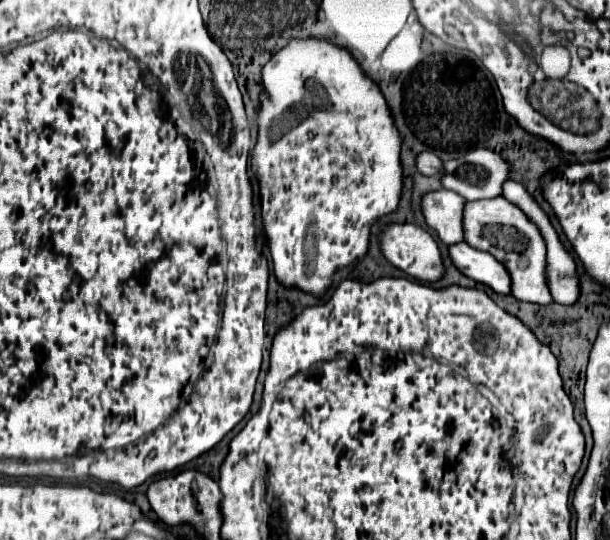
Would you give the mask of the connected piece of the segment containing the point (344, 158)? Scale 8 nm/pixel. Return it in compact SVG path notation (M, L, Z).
M305 37L305 39L291 39L283 49L279 49L261 69L261 83L263 91L259 95L259 111L257 111L257 143L253 147L251 155L251 171L257 177L259 183L259 201L261 201L261 219L263 219L263 237L265 247L269 249L271 261L273 261L273 273L279 285L283 287L295 287L303 293L309 293L317 299L321 299L327 289L333 285L333 277L339 269L351 267L355 261L363 259L369 251L371 243L371 227L381 217L395 213L399 207L399 199L403 193L403 167L401 167L401 135L395 127L395 119L391 117L389 105L379 89L379 85L365 75L361 65L355 61L349 47L341 47L335 43L329 43L319 37Z

